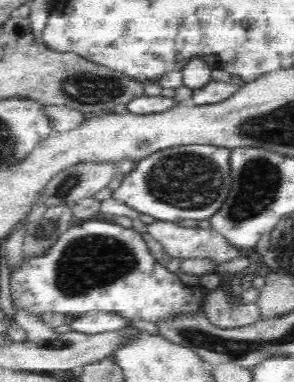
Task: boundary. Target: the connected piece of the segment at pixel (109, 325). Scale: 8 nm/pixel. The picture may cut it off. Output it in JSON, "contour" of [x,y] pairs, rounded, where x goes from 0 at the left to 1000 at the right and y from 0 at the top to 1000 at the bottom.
{"contour":[[[306,814],[252,830],[235,848],[238,864],[272,874],[347,874],[408,866],[442,853],[442,843],[388,817]]]}

